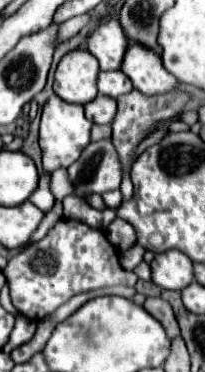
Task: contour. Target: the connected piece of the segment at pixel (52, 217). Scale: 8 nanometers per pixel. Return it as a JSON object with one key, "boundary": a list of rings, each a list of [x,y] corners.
{"boundary":[[[55,202],[53,209],[45,214],[42,219],[37,231],[31,236],[31,241],[29,243],[37,242],[44,238],[51,228],[53,228],[56,223],[63,218],[63,205],[62,202]]]}

